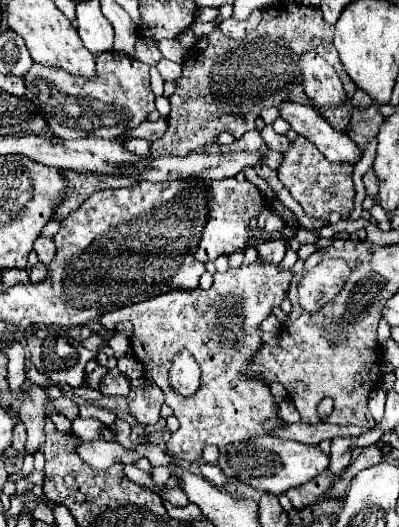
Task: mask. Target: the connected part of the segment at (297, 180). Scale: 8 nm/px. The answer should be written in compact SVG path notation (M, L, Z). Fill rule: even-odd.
M298 135L292 145L284 151L282 165L278 167L278 179L302 205L308 217L328 221L330 213L348 215L354 207L356 189L352 183L352 171L354 163L332 163L316 149L316 145L312 145L306 137Z

